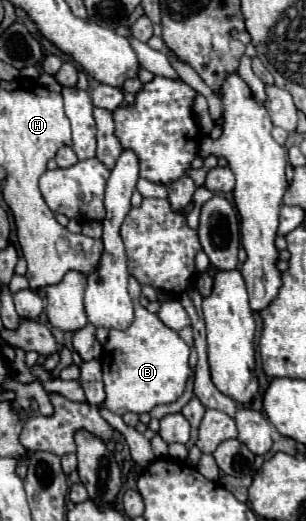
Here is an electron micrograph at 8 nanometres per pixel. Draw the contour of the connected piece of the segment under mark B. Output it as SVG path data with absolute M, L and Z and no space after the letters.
M129 276L129 294L135 302L135 320L127 330L109 330L109 338L103 346L101 366L105 382L105 408L113 414L123 416L125 412L151 412L157 404L175 402L191 374L189 370L189 346L179 338L179 334L167 328L157 314L147 312L139 304L141 288L139 282Z

